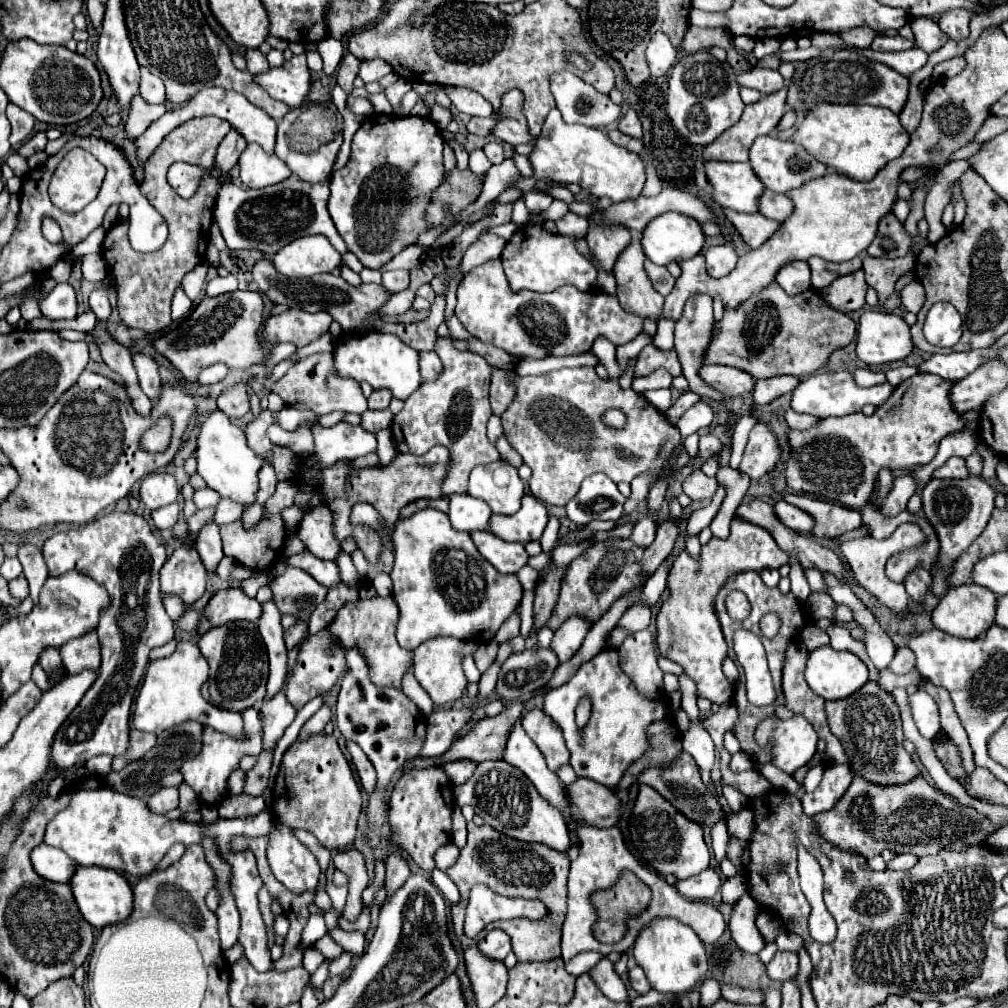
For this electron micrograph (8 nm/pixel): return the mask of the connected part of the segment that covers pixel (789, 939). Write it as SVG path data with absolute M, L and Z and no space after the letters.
M780 932L776 938L776 944L780 950L790 950L790 952L798 952L802 948L802 938L792 934L792 932Z

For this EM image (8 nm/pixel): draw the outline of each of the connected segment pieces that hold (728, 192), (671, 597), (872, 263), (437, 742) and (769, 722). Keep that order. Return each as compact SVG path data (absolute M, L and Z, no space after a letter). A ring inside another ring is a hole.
M706 162L706 178L714 188L714 202L736 212L758 212L756 198L764 184L754 176L746 162Z
M732 520L730 536L720 540L712 538L702 546L700 556L694 558L686 550L674 560L668 574L668 598L660 604L656 616L656 644L660 656L680 664L684 674L696 682L696 696L708 698L714 704L722 704L732 698L732 686L722 674L722 662L726 660L726 640L714 610L714 598L718 590L740 572L762 572L766 568L780 568L788 564L786 552L778 548L776 540L764 528L746 524L744 520Z
M866 252L862 254L862 270L866 274L866 282L880 294L880 304L894 290L898 276L914 268L914 262L916 256L912 252L904 258L872 258Z
M452 708L452 710L436 710L428 716L428 734L426 734L426 744L420 752L420 756L434 758L446 752L450 748L456 732L468 722L472 716L472 710L468 708Z
M796 714L788 720L780 720L778 716L764 718L754 730L754 740L758 746L772 748L774 766L786 774L794 774L816 754L818 736L806 718Z

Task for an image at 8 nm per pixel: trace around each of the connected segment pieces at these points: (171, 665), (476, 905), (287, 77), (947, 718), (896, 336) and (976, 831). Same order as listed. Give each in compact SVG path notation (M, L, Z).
M180 640L174 654L168 658L160 658L150 662L144 682L138 690L136 702L134 702L134 716L132 724L138 730L148 730L162 734L166 728L172 728L186 720L198 720L202 726L210 726L220 732L228 734L240 734L242 730L242 716L218 706L212 706L206 702L200 694L202 682L208 678L208 662L200 654L194 640Z
M478 884L470 892L470 902L466 908L464 933L474 939L496 920L510 920L510 918L528 918L528 920L542 920L548 916L548 908L538 900L522 900L522 898L506 898L490 892L484 884Z
M304 52L298 56L292 56L292 60L284 62L282 68L272 68L262 76L254 76L254 80L274 100L286 102L292 108L300 108L312 90L312 78L306 66Z
M930 682L924 684L924 690L934 698L934 702L938 704L940 708L940 722L942 722L942 730L944 734L954 742L954 746L958 748L960 752L960 758L962 758L962 768L966 772L974 772L976 764L974 764L974 758L972 758L972 748L968 744L968 736L966 736L966 730L962 728L956 712L954 712L954 706L952 706L952 700L948 696L948 692L944 688L938 688Z
M870 310L860 318L856 354L868 366L882 366L906 358L912 352L908 324L888 312Z
M922 776L906 784L906 788L878 788L866 784L866 780L852 780L846 794L824 814L814 816L820 836L842 848L864 858L874 858L882 850L894 854L910 852L920 856L934 856L942 848L962 850L970 844L982 844L984 838L996 830L996 826L978 814L970 806L956 806L946 794L932 788Z

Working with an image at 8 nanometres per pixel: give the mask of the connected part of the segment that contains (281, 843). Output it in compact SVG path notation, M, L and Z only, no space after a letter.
M272 824L268 844L268 862L274 876L292 892L316 890L320 878L320 866L314 854L302 846L290 828Z

